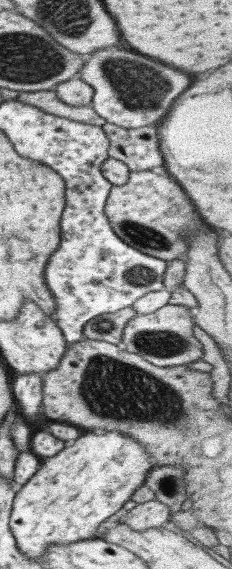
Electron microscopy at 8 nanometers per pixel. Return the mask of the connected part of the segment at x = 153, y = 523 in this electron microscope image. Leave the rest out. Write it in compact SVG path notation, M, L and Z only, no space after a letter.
M154 498L136 505L120 521L134 528L134 531L146 531L164 527L170 520L170 515L170 507Z

